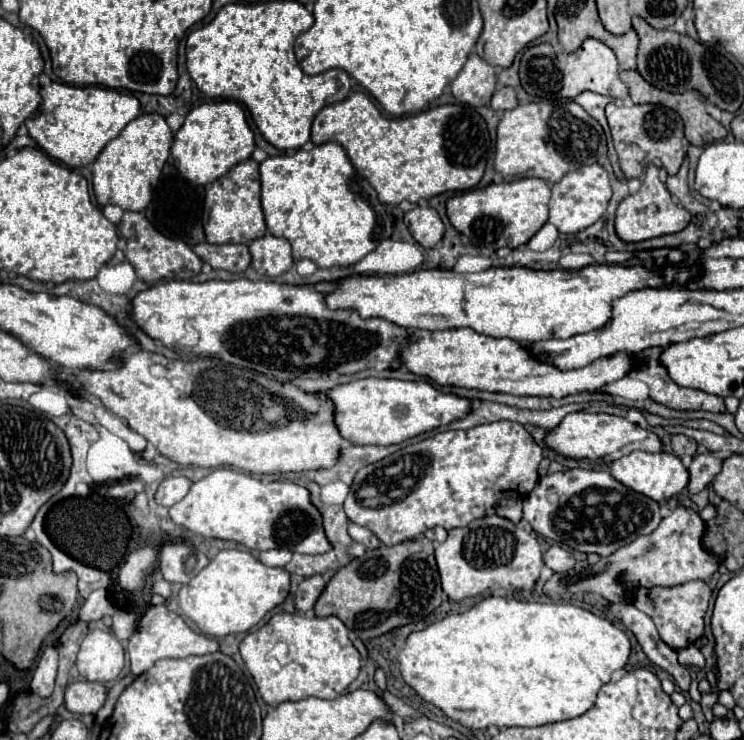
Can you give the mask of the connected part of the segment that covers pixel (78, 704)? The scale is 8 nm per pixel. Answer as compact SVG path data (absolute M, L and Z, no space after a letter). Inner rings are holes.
M75 681L65 691L65 707L77 715L95 715L107 699L105 683Z

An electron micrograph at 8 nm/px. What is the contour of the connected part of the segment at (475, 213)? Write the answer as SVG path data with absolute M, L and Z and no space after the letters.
M525 177L509 183L491 183L485 189L471 189L465 193L459 193L447 201L447 217L451 225L467 235L473 245L483 247L493 245L493 247L519 247L527 243L545 223L549 217L549 199L551 199L551 189L543 179L535 177Z

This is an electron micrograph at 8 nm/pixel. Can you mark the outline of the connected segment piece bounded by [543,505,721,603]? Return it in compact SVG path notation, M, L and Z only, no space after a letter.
M679 505L669 517L661 519L659 527L651 535L641 535L613 555L601 557L601 561L587 571L571 569L565 573L555 573L545 583L543 591L553 601L567 599L573 593L591 591L601 593L611 603L629 603L631 591L635 591L635 587L675 587L679 583L707 579L719 569L721 561L703 547L703 531L705 521L699 517L699 513Z

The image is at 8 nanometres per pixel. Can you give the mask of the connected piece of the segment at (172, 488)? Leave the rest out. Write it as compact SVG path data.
M167 477L165 481L161 481L159 489L157 489L157 503L165 505L165 507L173 507L175 503L179 503L187 491L191 489L191 479L187 477Z

